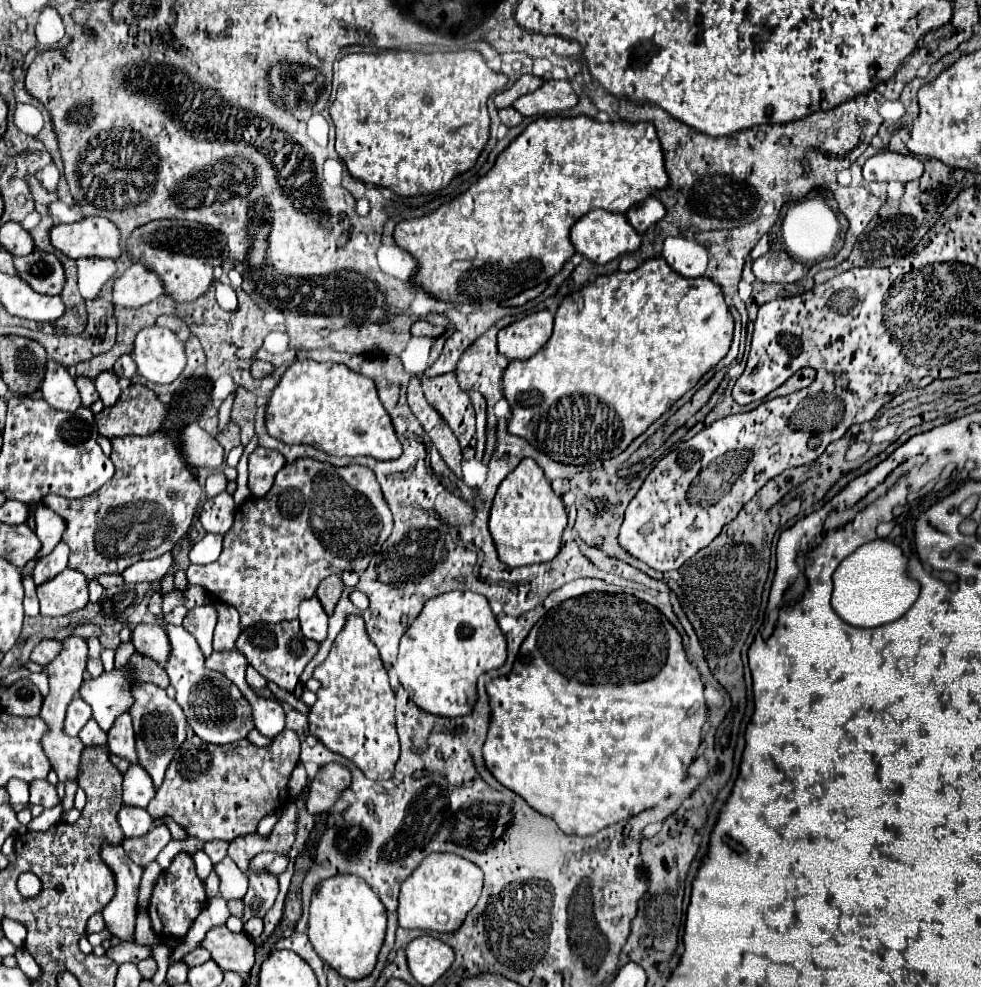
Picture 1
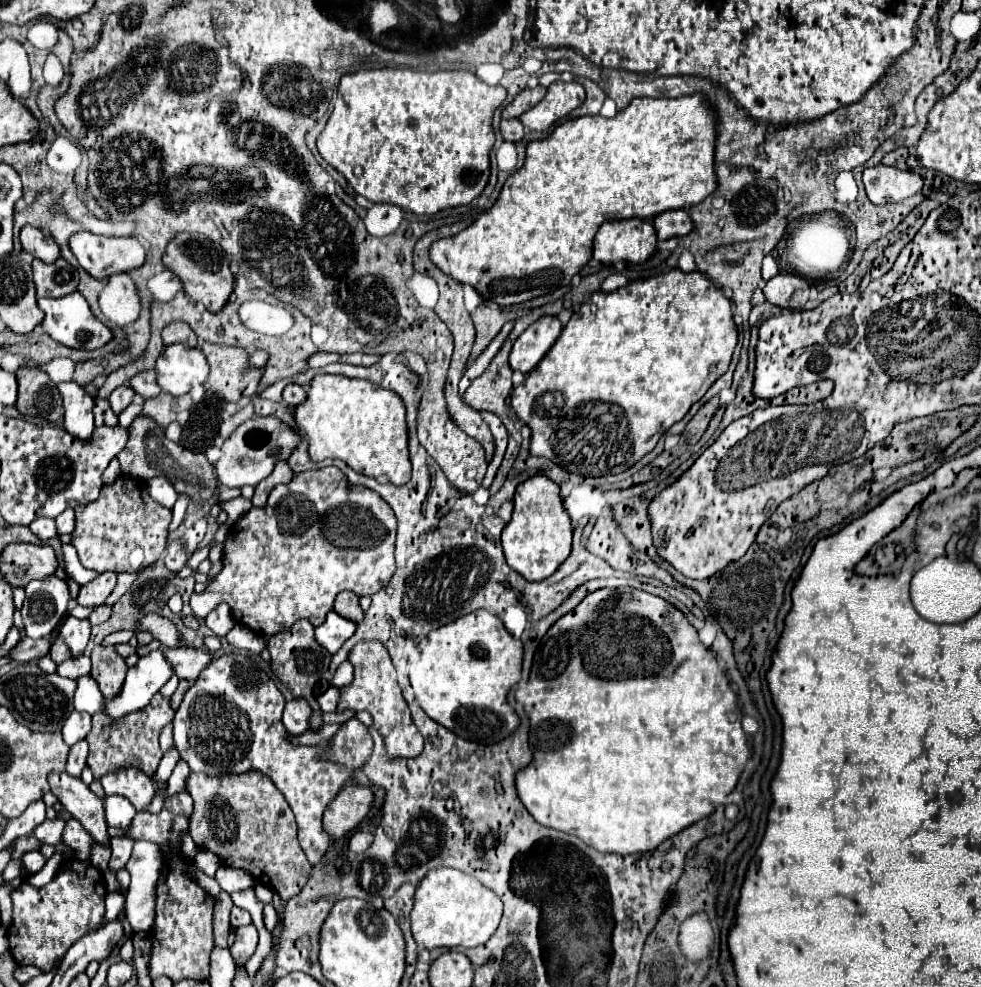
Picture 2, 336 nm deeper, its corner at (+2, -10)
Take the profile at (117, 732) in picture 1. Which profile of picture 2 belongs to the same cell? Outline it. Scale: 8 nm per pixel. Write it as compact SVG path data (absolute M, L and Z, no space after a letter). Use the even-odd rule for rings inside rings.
M132 767L126 771L114 771L106 775L106 779L102 779L100 783L106 795L126 797L136 807L136 811L144 811L152 803L156 793L154 781L146 779L142 771L134 771Z

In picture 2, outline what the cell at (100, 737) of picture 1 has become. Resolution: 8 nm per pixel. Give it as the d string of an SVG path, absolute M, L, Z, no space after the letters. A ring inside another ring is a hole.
M82 739L76 745L72 745L72 749L70 749L68 763L66 763L66 773L70 777L80 777L82 769L86 767L86 757L88 757L88 743Z

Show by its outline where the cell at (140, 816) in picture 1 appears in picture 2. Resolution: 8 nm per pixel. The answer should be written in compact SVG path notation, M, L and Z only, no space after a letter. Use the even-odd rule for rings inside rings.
M112 837L110 839L110 849L112 849L112 857L108 861L108 869L110 871L118 871L130 859L130 839L126 839L126 837Z

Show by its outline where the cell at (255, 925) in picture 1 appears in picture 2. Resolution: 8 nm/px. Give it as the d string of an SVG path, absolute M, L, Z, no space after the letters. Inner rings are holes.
M266 903L266 905L264 905L264 925L266 925L266 929L272 931L276 923L278 923L278 913L276 913L276 909L274 909L272 903Z

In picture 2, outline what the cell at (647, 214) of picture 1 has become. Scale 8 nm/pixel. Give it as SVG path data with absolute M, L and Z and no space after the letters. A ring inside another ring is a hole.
M676 209L676 211L666 211L662 215L658 215L654 219L654 227L658 233L658 239L670 239L670 237L682 237L688 235L694 229L694 223L688 215L688 211L684 209Z

